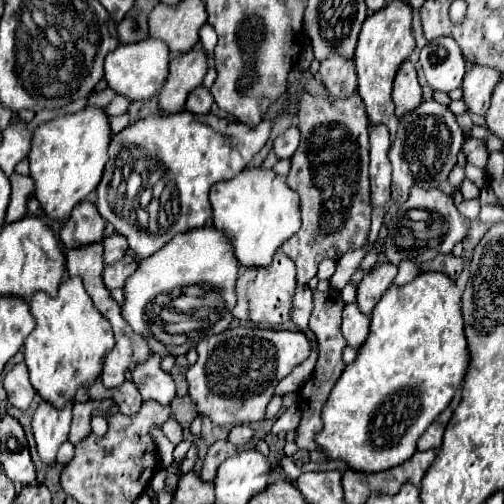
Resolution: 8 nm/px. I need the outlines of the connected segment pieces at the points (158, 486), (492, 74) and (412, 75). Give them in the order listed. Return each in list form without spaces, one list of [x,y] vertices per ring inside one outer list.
[[[166,466],[156,470],[156,474],[154,474],[152,482],[150,482],[150,488],[152,488],[154,494],[160,494],[162,490],[166,490],[166,476],[168,476],[168,468]]]
[[[474,64],[466,72],[464,84],[462,84],[464,102],[466,102],[468,110],[478,116],[484,116],[486,110],[490,108],[492,90],[496,88],[498,82],[500,82],[500,72],[496,68]]]
[[[404,62],[396,74],[392,98],[396,104],[396,116],[402,118],[404,114],[412,112],[422,102],[422,88],[416,78],[416,70],[410,62]]]

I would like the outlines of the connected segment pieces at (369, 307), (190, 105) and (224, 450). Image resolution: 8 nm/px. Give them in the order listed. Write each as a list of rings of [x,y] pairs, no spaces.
[[[390,262],[376,266],[368,276],[364,276],[364,280],[358,284],[358,298],[356,298],[356,302],[364,314],[368,314],[368,316],[372,314],[376,302],[390,288],[394,276],[396,276],[396,266]]]
[[[200,86],[194,92],[190,92],[184,108],[188,112],[192,112],[192,114],[208,114],[210,108],[212,108],[212,104],[214,104],[214,98],[212,98],[210,90],[204,88],[204,86]]]
[[[218,440],[218,442],[214,442],[214,444],[210,446],[206,458],[204,458],[204,466],[202,466],[200,478],[202,478],[204,482],[212,482],[212,480],[216,478],[218,466],[220,466],[226,458],[234,456],[236,452],[238,452],[236,446],[234,446],[232,442],[228,442],[228,440]]]

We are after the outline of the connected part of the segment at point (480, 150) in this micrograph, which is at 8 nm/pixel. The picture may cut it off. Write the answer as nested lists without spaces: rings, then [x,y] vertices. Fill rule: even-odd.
[[[468,138],[462,148],[466,152],[468,164],[474,164],[478,168],[484,168],[486,166],[486,162],[488,162],[488,148],[486,148],[486,142],[484,140]]]

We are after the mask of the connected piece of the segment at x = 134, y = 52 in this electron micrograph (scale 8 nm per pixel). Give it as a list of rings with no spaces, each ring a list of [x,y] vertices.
[[[146,38],[134,44],[120,44],[114,52],[110,52],[104,62],[104,78],[108,80],[108,86],[116,94],[124,94],[130,100],[148,100],[162,90],[168,78],[168,66],[170,66],[168,46],[164,46],[164,42],[160,42],[158,38]]]

